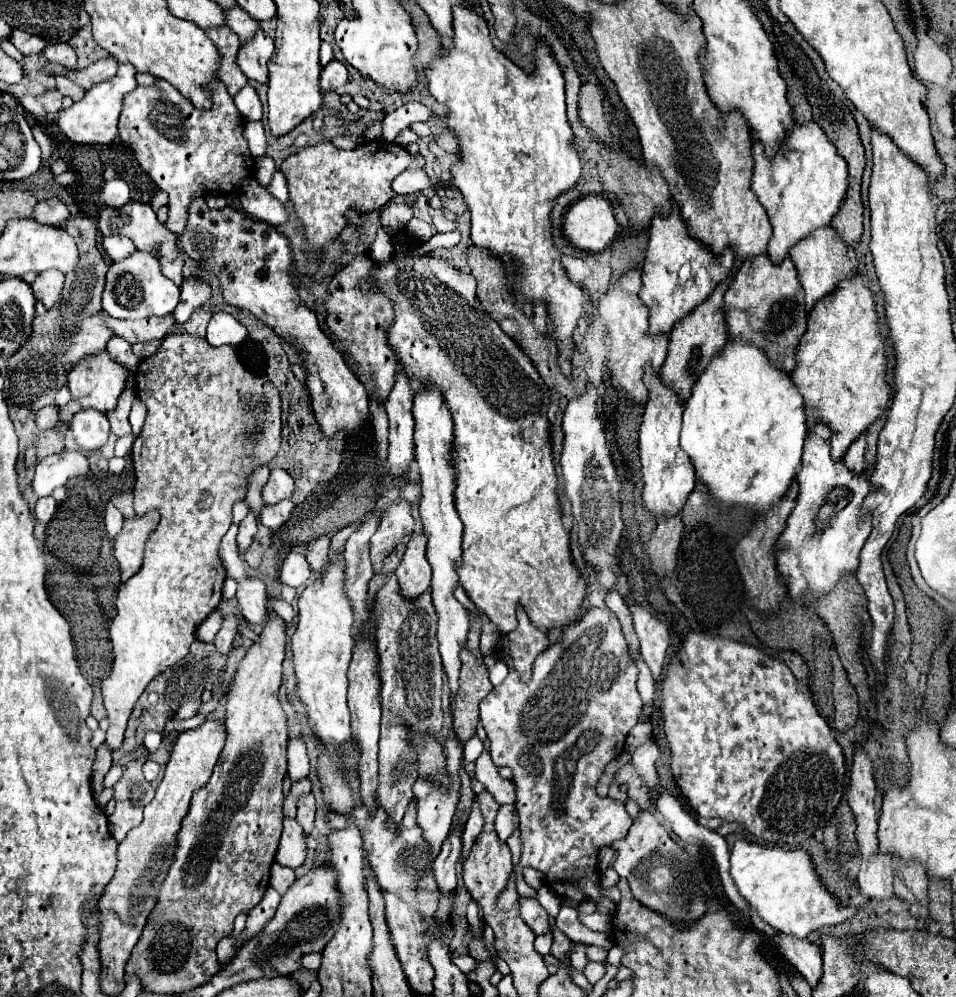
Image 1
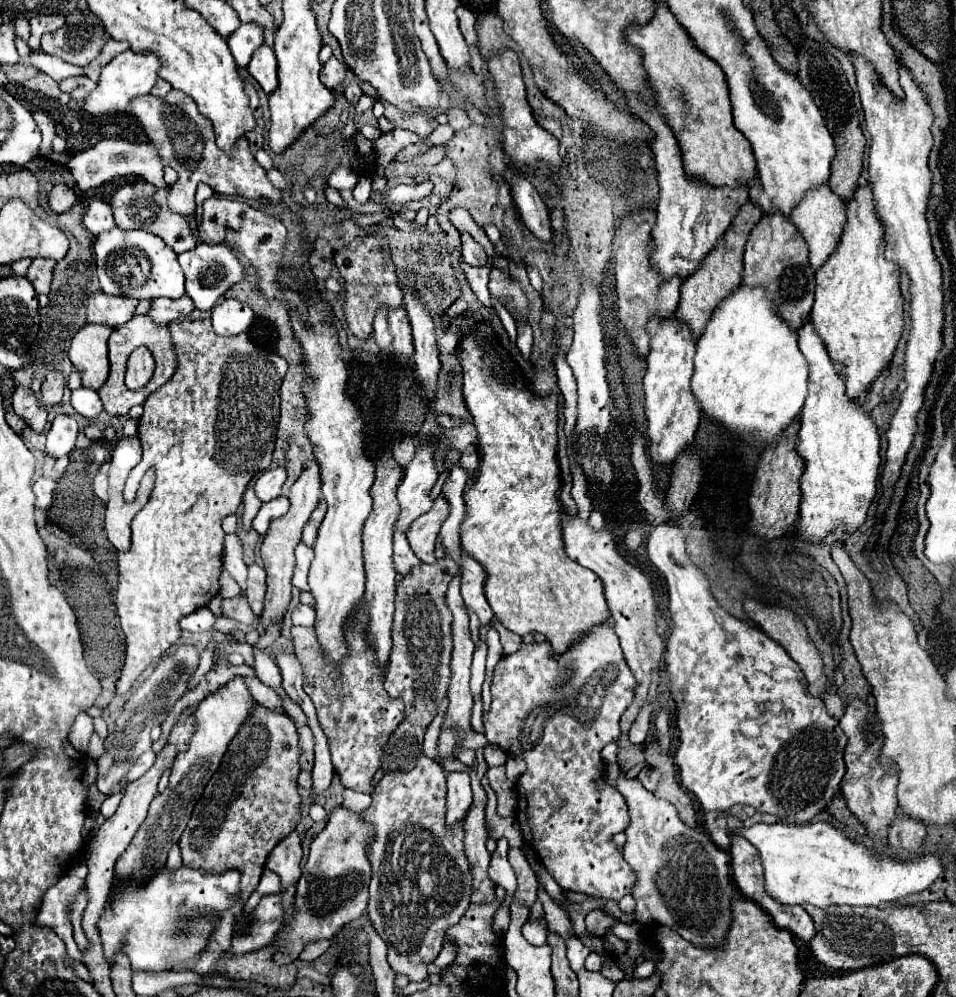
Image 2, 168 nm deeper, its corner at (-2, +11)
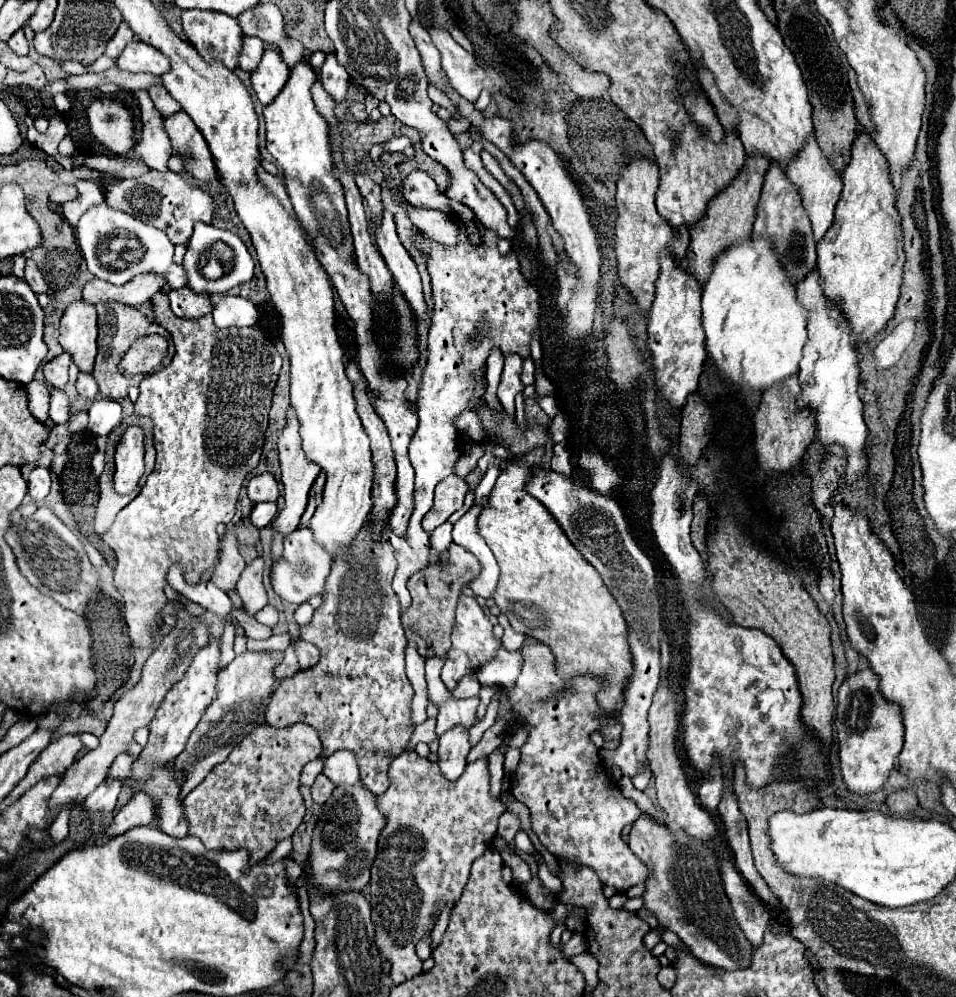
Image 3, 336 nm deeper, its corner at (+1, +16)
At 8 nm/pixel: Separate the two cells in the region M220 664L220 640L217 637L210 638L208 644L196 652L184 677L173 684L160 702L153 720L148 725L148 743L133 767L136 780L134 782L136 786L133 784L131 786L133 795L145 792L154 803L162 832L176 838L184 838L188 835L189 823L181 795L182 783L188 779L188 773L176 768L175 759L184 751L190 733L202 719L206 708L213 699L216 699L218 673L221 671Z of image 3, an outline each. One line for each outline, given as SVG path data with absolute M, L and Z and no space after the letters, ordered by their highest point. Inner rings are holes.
M210 638L204 648L196 652L188 666L184 677L173 684L164 699L160 702L153 720L148 725L149 737L146 747L141 752L140 758L135 762L133 773L135 780L141 781L150 775L150 772L168 764L184 751L190 733L194 731L204 711L217 696L218 673L221 671L221 648L219 638Z
M175 759L168 764L157 766L146 779L131 786L133 795L145 792L154 803L162 832L176 838L188 835L188 819L185 815L182 783L188 779L187 771L176 768Z

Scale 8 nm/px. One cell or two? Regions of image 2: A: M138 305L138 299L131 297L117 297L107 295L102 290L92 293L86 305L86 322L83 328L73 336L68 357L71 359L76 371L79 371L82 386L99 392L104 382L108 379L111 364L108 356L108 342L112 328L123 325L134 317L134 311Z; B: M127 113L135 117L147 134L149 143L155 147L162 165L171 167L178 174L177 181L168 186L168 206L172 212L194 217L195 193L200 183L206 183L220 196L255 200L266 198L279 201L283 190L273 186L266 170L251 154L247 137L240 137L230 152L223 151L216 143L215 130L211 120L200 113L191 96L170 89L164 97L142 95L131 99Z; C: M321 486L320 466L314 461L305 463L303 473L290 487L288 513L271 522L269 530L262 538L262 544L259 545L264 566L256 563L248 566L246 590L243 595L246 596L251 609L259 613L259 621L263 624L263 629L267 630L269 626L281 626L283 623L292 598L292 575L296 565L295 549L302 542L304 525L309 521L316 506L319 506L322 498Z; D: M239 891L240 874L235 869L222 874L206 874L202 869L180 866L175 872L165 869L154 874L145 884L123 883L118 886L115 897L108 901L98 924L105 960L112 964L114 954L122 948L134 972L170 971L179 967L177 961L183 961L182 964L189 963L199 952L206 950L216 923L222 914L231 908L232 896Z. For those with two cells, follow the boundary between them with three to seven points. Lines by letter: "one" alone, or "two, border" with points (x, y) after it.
A: two, border (85, 322), (107, 324), (111, 328)
B: one
C: two, border (264, 566), (265, 594), (259, 613)
D: one

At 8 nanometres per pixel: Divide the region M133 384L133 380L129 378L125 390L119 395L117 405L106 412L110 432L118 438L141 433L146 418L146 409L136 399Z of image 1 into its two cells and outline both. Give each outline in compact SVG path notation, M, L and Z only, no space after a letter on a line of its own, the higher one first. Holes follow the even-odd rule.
M129 378L125 390L119 395L117 405L109 412L106 412L110 432L118 438L134 435L130 425L130 413L134 400L136 400L136 391L133 384L133 380Z
M138 399L134 400L130 413L130 425L133 430L134 436L141 433L146 418L146 409Z

